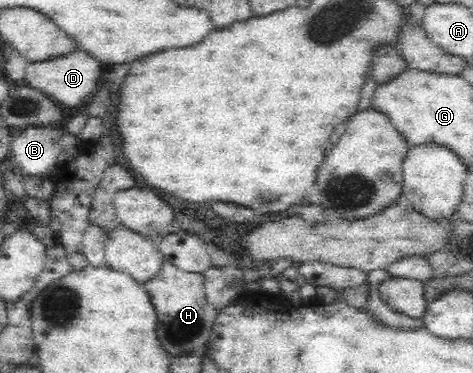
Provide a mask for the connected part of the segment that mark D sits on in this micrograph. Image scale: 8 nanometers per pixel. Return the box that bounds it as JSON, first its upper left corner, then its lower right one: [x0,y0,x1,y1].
[24,48,105,110]

